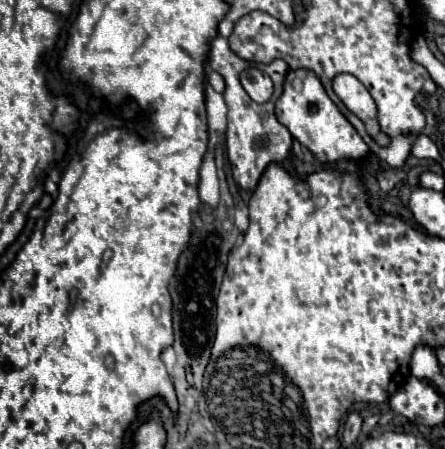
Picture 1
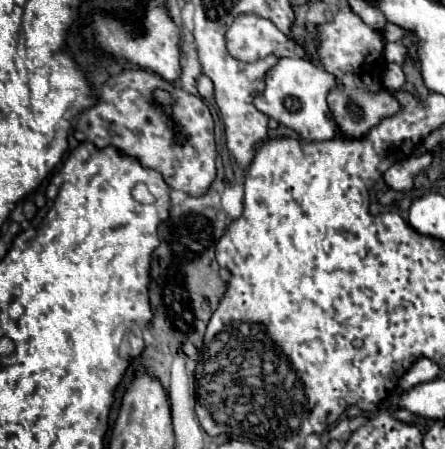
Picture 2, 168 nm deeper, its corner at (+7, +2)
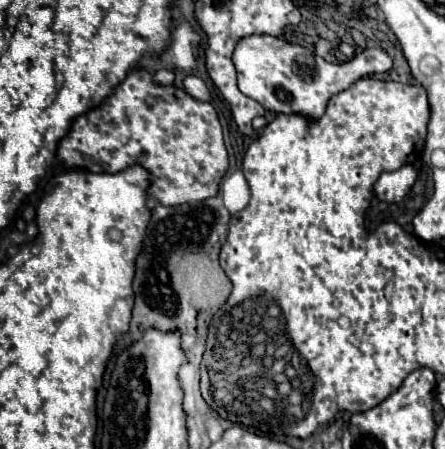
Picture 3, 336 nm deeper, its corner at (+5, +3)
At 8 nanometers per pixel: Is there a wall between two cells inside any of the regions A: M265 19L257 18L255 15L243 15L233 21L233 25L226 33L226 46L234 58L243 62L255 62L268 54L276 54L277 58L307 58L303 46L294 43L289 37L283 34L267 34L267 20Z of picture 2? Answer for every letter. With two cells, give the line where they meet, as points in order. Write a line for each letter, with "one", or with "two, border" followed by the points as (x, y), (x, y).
A: one

